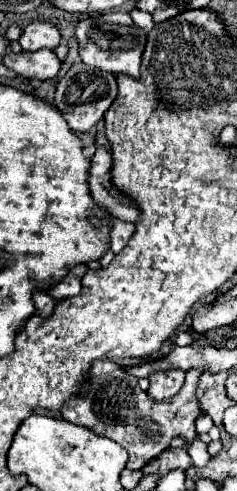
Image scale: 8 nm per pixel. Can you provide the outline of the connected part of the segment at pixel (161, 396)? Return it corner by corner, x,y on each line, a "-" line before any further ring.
161,370
161,372
155,372
153,376
149,376
151,386
149,386
147,394
153,400
167,400
167,398
175,396
181,390
183,380
185,380
185,372
181,372
181,370

